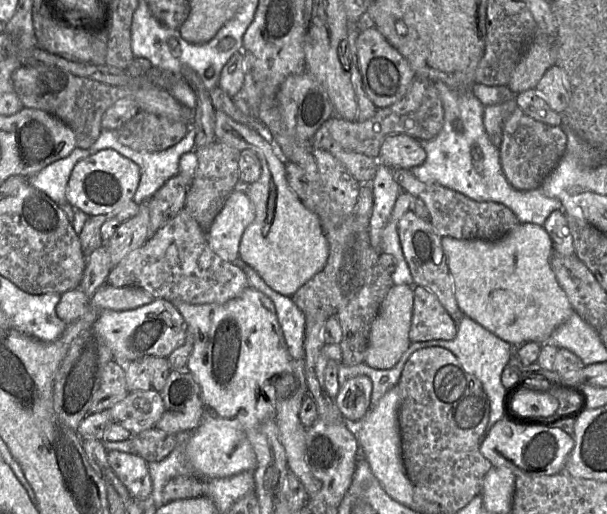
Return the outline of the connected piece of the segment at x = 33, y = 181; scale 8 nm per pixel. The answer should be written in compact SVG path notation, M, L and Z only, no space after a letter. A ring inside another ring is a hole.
M76 147L69 156L59 159L52 164L48 165L44 169L42 169L37 174L31 176L31 177L25 177L29 179L29 183L36 189L42 191L46 195L48 195L54 202L63 203L68 202L66 199L66 189L67 184L71 175L71 172L74 168L74 166L79 162L80 160L90 156L90 150L89 149L82 149L80 147Z

